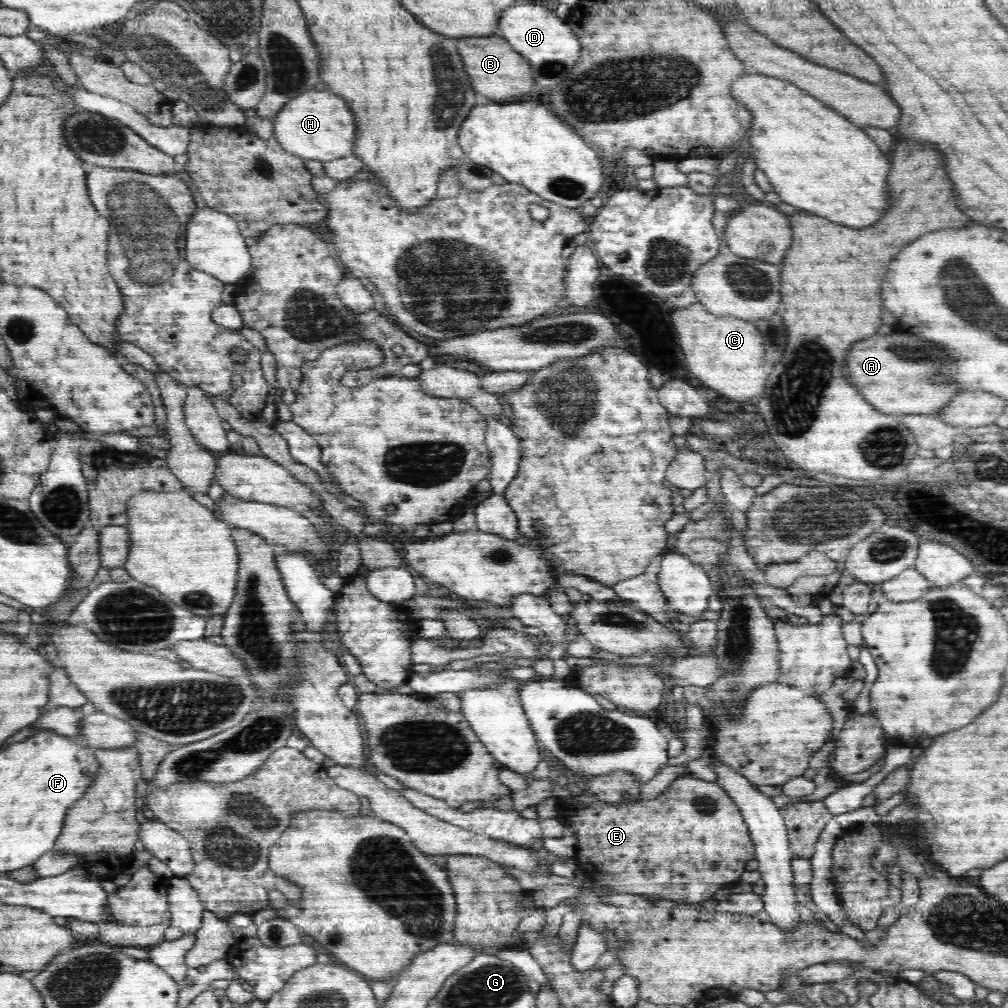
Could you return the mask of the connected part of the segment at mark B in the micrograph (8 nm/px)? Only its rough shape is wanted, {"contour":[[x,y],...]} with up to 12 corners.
{"contour":[[496,34],[456,39],[474,91],[540,100],[530,65]]}

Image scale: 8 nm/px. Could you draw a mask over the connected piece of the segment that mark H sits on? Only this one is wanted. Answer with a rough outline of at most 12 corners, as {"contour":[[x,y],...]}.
{"contour":[[318,90],[279,108],[273,136],[300,159],[351,155],[346,102]]}

